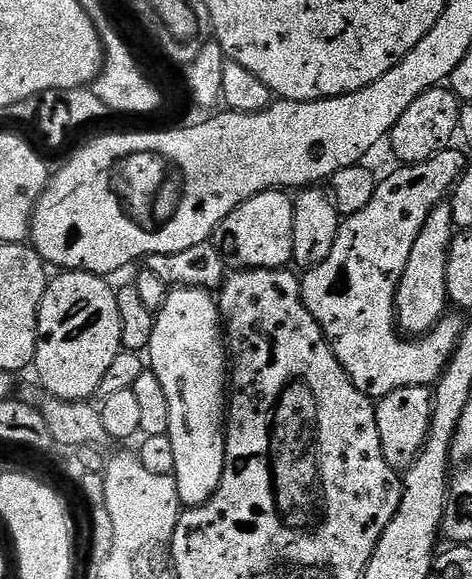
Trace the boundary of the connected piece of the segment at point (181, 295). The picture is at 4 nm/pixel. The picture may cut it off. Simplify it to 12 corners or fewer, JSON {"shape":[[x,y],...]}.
{"shape":[[170,288],[147,365],[182,506],[223,479],[227,341],[210,290]]}

